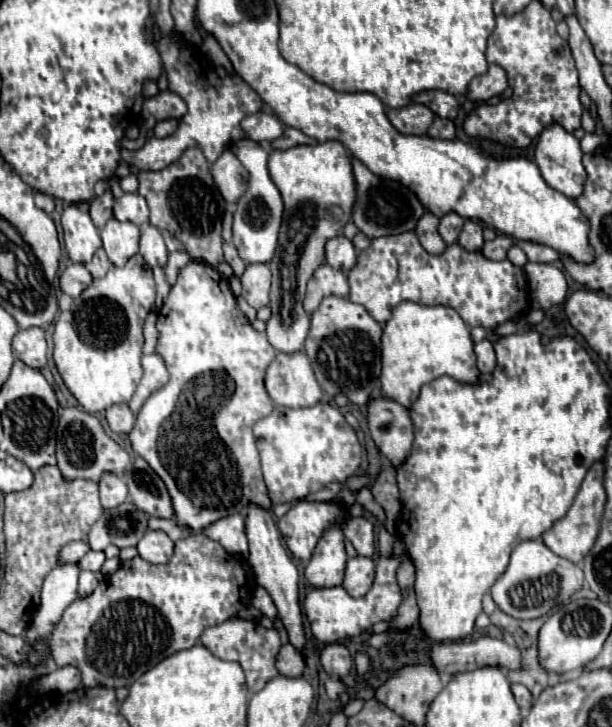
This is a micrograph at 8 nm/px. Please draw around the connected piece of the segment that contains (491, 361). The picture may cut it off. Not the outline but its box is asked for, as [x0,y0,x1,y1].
[475,340,495,374]

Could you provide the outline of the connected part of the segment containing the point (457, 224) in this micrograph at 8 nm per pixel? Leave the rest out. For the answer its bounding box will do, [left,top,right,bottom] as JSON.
[439,212,465,246]

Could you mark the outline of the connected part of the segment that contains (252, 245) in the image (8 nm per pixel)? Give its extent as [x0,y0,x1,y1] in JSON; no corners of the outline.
[231,138,283,264]

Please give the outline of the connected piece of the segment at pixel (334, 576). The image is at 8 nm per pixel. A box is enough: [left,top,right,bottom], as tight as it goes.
[305,524,347,588]

